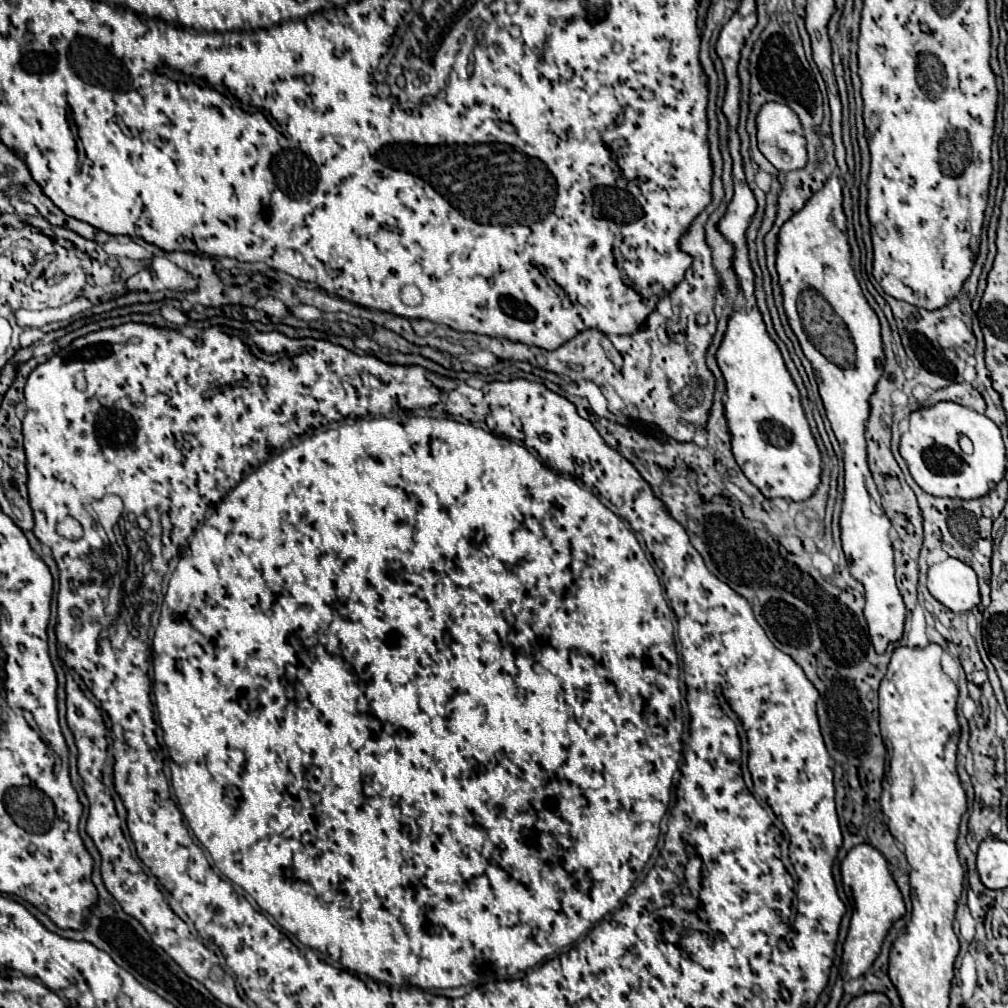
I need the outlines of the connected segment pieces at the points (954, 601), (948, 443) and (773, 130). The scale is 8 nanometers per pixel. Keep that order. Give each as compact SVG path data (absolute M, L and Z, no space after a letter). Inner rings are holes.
M946 558L928 568L928 590L956 614L968 612L980 604L976 572L958 558Z
M938 402L932 408L910 416L910 428L902 434L900 454L908 462L914 482L932 496L974 500L986 496L1006 472L1006 450L1000 428L986 416L956 402ZM968 436L974 444L974 456L962 452L958 438Z
M768 102L768 106L762 106L756 124L758 124L758 148L776 169L800 170L807 165L806 138L800 120L796 118L796 114L792 114L792 110L788 110L788 106Z

